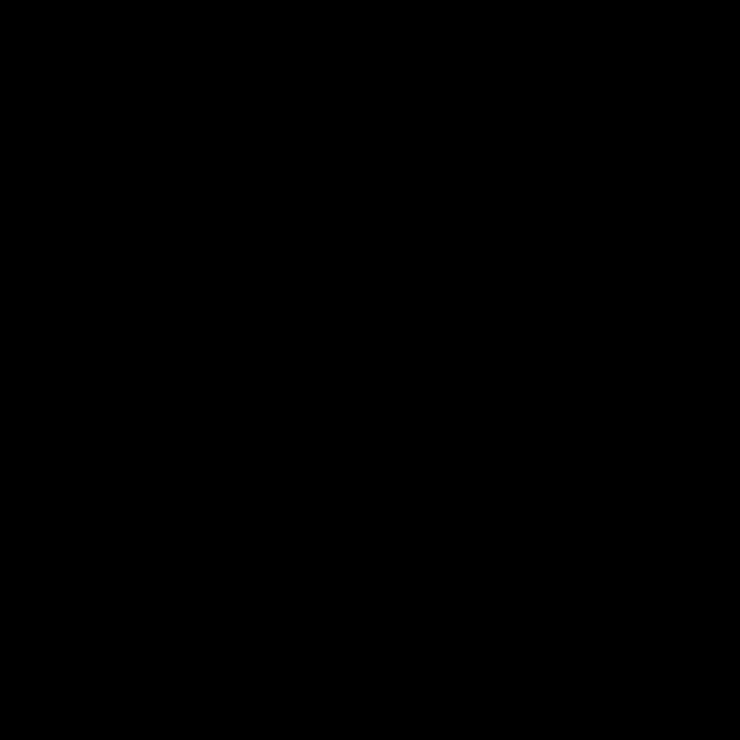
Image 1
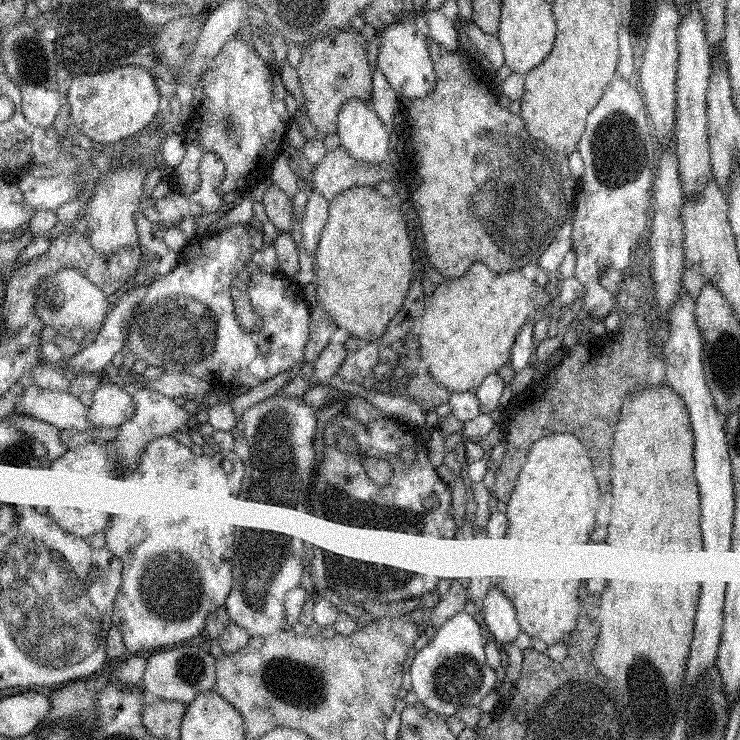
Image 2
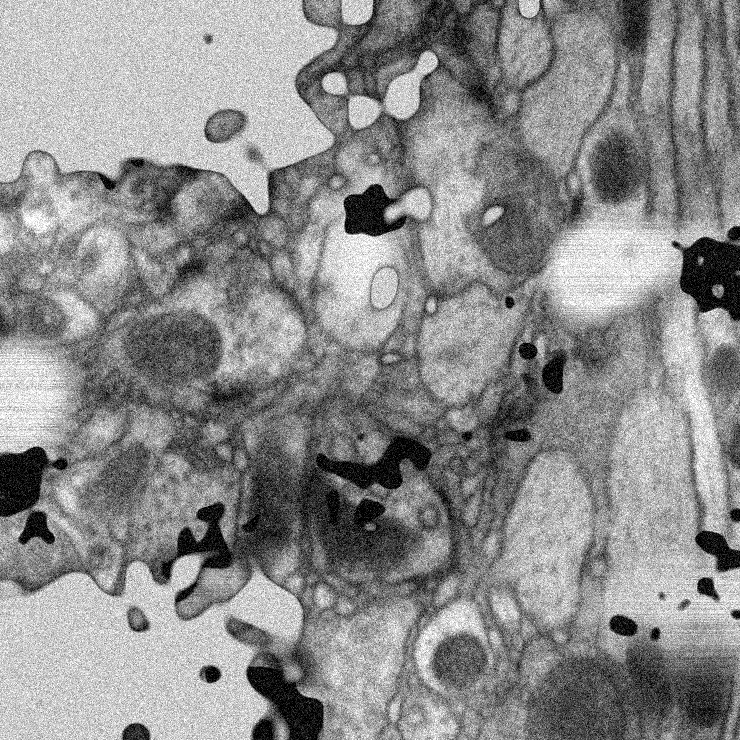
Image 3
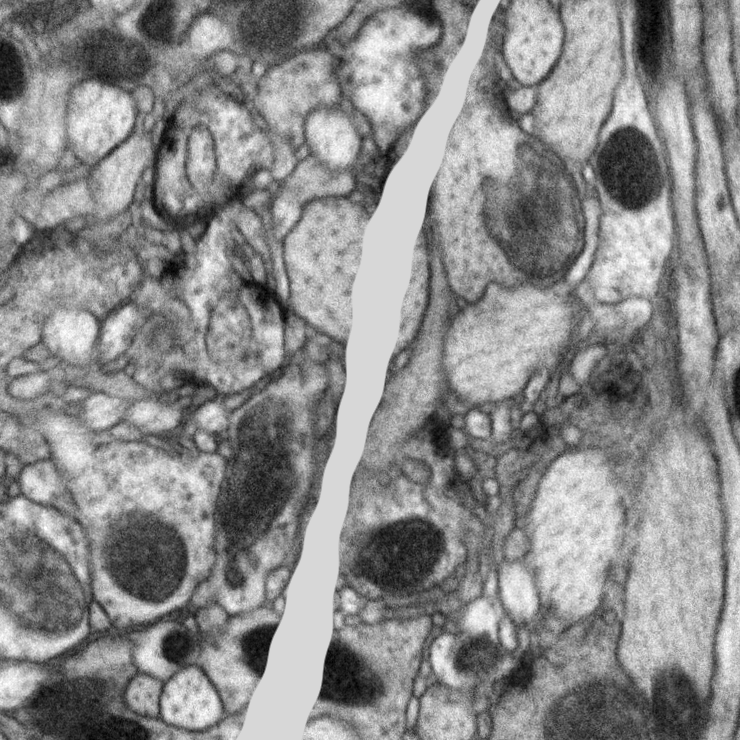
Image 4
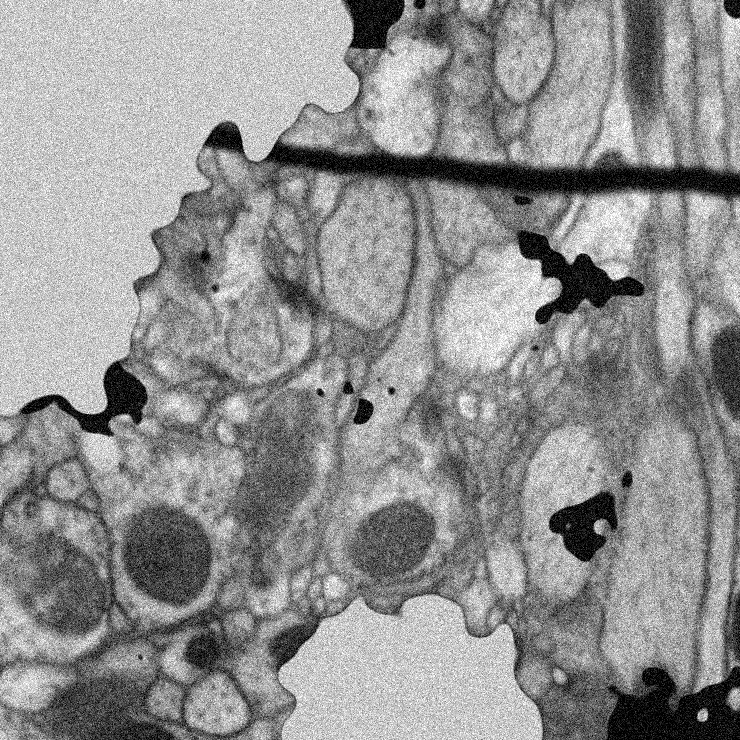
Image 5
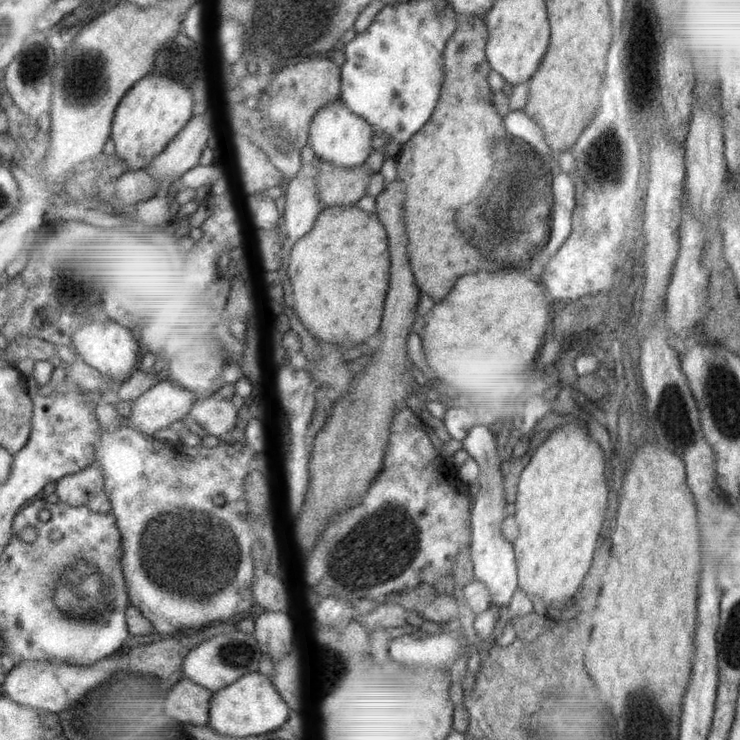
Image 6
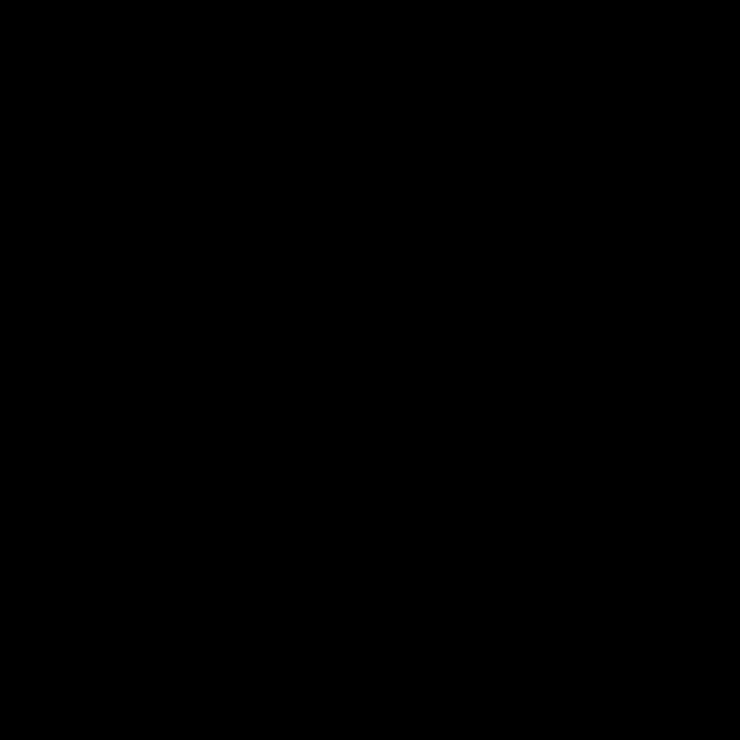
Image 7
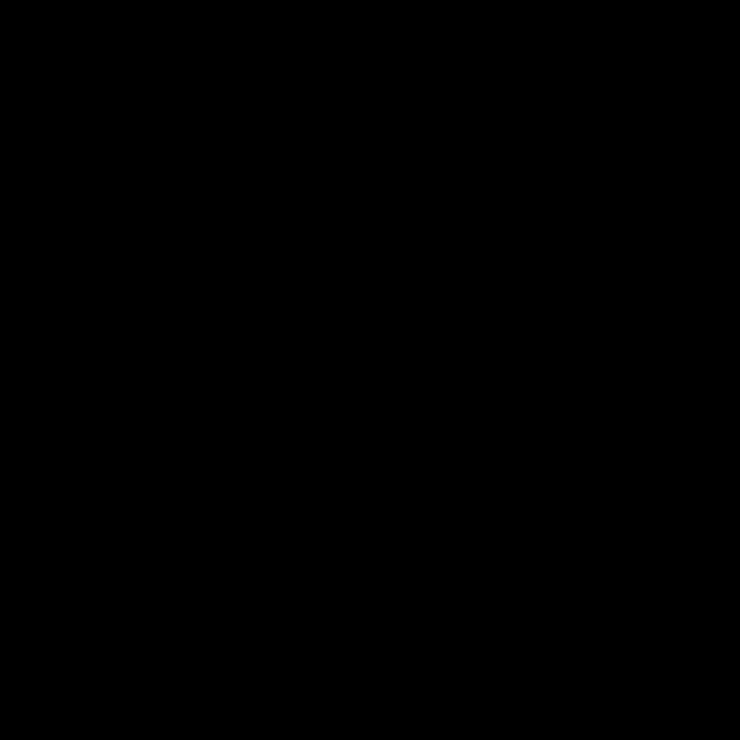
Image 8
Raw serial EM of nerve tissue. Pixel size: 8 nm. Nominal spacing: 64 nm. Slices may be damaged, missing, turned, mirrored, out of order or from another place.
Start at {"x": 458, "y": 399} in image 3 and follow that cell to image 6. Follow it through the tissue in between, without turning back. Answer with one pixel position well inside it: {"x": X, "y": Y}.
{"x": 492, "y": 325}

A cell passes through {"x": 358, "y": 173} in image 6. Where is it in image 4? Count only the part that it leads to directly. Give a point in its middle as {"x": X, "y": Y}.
{"x": 312, "y": 180}

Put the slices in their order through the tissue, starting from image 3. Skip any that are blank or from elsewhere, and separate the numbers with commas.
3, 2, 4, 5, 6

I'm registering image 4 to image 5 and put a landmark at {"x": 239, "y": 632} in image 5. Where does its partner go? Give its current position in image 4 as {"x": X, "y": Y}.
{"x": 213, "y": 629}

